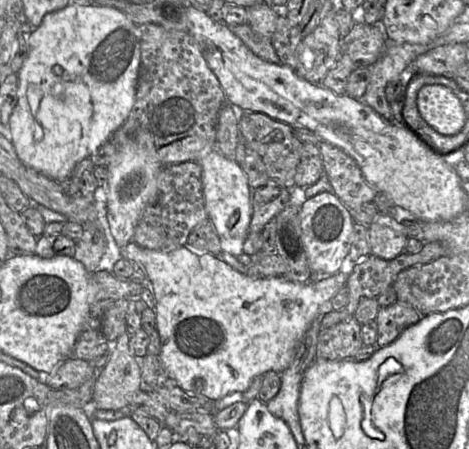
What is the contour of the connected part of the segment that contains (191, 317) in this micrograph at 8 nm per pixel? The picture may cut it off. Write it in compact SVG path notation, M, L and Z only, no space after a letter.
M131 241L124 247L121 247L120 252L122 258L128 259L131 262L142 263L146 269L147 279L152 284L156 298L155 314L157 330L160 335L160 360L168 376L173 378L186 392L190 394L200 394L210 400L219 400L233 392L245 392L253 379L258 375L264 375L269 371L281 374L286 370L295 356L298 342L312 321L320 314L332 311L331 300L341 288L346 286L346 282L355 264L347 257L336 274L331 276L314 276L312 274L312 280L300 283L288 277L249 277L235 270L217 256L207 253L208 251L193 250L187 245L166 251L157 251L140 247Z

